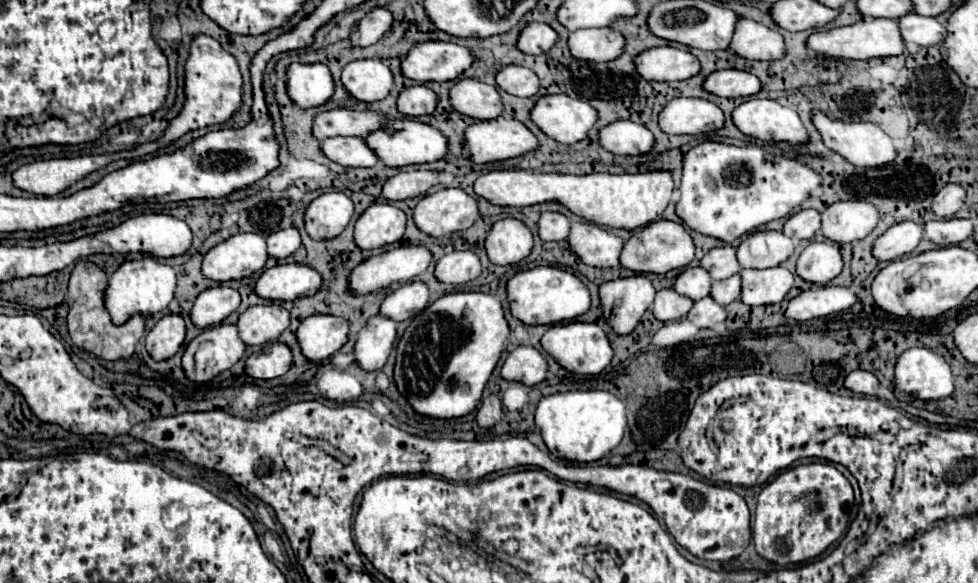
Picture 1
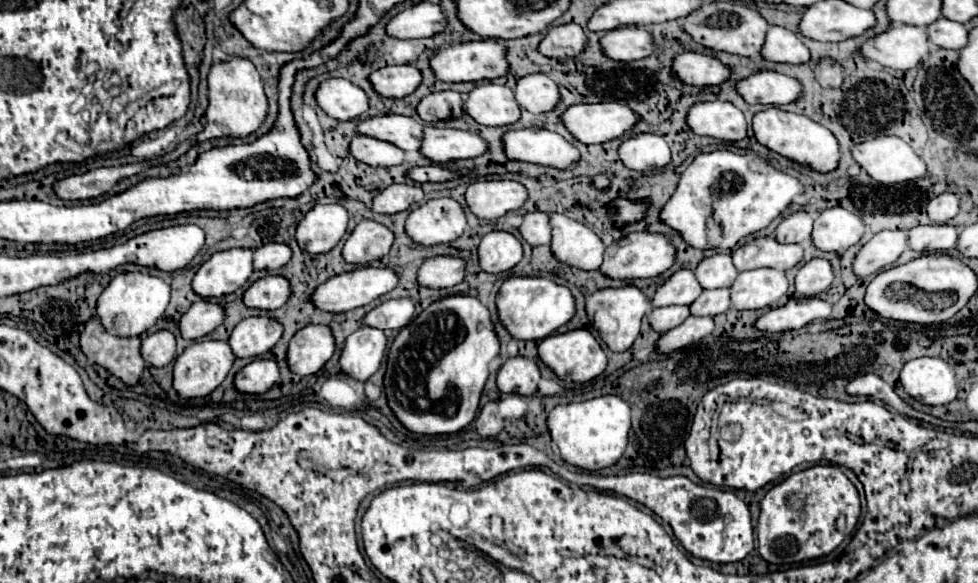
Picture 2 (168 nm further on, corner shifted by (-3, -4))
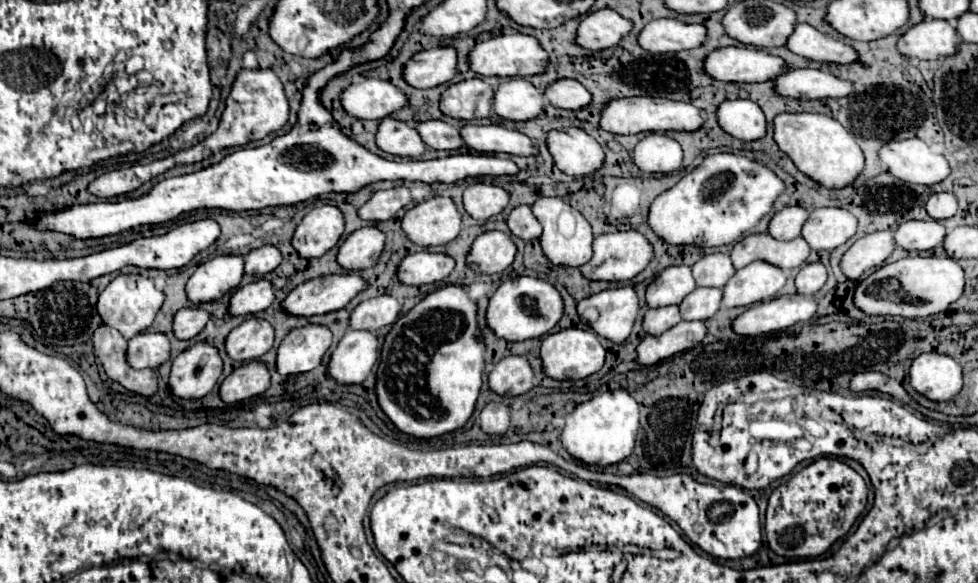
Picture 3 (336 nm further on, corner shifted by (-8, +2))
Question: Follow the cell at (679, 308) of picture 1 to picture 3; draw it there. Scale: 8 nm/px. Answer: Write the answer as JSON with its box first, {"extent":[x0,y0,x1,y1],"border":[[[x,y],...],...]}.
{"extent":[642,306,680,336],"border":[[[664,306],[664,308],[650,308],[644,314],[642,320],[642,330],[650,336],[658,336],[666,330],[670,330],[672,326],[676,326],[680,322],[680,312],[678,306]]]}

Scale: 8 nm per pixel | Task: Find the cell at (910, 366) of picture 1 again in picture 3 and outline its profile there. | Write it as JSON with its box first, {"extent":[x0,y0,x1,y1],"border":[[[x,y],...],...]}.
{"extent":[910,354,962,402],"border":[[[920,354],[910,366],[912,388],[934,402],[946,402],[962,390],[962,368],[946,354]]]}

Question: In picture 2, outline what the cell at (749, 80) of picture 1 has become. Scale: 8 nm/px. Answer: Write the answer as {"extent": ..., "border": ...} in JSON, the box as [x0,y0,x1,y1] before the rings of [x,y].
{"extent":[735,72,801,106],"border":[[[757,72],[743,80],[737,80],[735,90],[747,104],[771,104],[781,106],[799,98],[801,86],[797,80],[779,72]]]}

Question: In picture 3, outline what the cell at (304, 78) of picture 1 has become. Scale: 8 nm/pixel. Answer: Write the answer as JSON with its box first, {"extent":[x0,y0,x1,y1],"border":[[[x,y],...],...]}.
{"extent":[342,78,408,120],"border":[[[366,78],[354,82],[342,94],[342,106],[354,118],[382,120],[408,106],[408,96],[388,80]]]}

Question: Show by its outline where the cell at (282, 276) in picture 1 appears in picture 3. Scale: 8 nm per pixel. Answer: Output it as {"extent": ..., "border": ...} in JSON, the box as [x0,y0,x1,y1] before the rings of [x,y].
{"extent":[228,280,274,316],"border":[[[256,280],[252,284],[246,284],[238,288],[228,304],[228,312],[232,316],[246,316],[246,314],[258,314],[266,310],[274,302],[274,290],[268,280]]]}

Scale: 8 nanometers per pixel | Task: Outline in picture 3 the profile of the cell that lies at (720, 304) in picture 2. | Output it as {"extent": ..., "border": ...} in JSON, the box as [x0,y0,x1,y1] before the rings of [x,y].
{"extent":[680,288,720,320],"border":[[[696,288],[680,302],[682,320],[708,320],[720,308],[720,288]]]}

